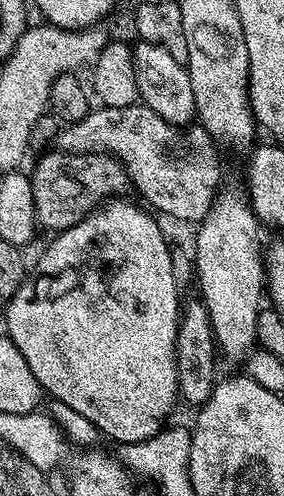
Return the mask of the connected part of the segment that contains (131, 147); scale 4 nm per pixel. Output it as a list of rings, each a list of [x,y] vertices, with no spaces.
[[[139,102],[123,108],[95,107],[83,120],[75,124],[66,124],[54,138],[53,147],[60,152],[72,154],[109,154],[122,163],[130,178],[131,185],[147,200],[151,209],[159,208],[166,216],[174,220],[194,220],[201,222],[214,205],[214,197],[220,191],[218,185],[218,148],[214,137],[201,126],[179,127],[164,122],[160,114],[156,114],[145,104]]]

